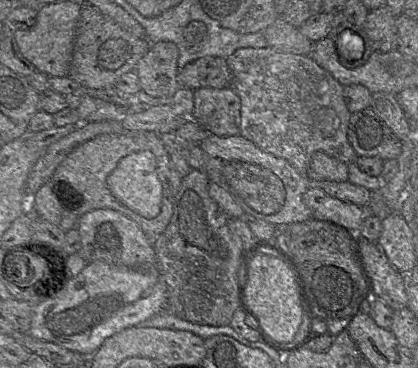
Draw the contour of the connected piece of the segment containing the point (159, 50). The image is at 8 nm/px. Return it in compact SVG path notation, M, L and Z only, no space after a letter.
M173 42L151 44L135 69L142 91L151 97L170 101L180 87L178 57L179 51Z

